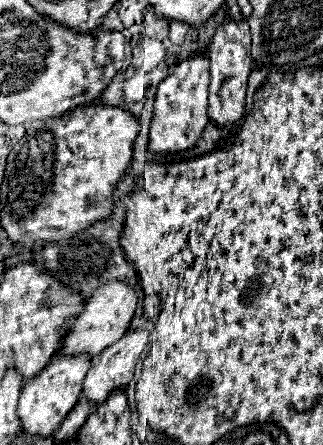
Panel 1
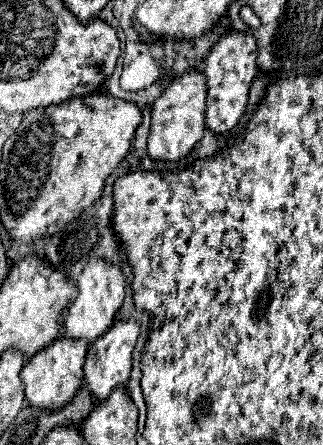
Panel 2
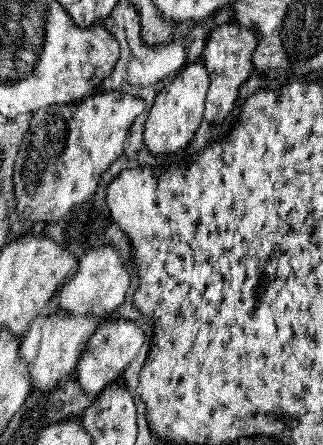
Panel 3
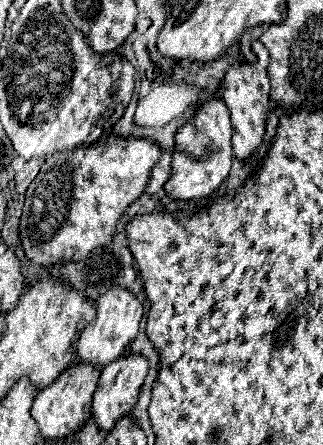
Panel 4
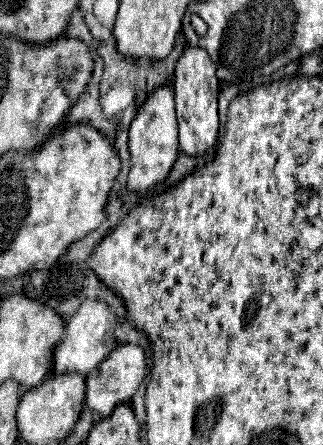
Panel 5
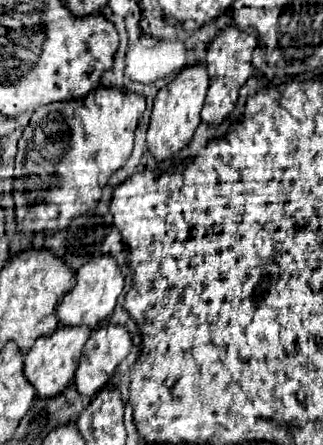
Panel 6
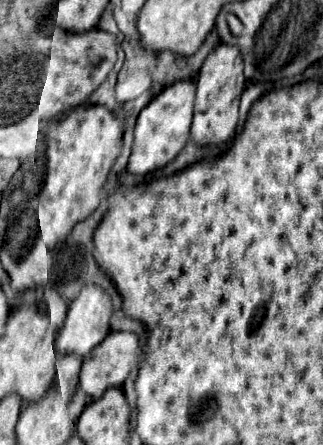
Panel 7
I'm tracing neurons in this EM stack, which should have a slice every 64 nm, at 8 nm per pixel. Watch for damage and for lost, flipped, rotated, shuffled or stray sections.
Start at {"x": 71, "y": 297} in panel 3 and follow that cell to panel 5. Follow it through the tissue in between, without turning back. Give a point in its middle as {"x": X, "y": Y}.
{"x": 91, "y": 341}

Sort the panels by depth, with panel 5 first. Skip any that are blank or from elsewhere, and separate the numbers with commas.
5, 7, 1, 2, 4, 6, 3

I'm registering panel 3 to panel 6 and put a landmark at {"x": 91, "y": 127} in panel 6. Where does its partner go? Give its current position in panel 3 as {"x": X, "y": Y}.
{"x": 87, "y": 128}

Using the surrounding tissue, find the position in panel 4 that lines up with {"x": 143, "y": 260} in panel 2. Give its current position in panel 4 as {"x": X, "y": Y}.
{"x": 157, "y": 303}

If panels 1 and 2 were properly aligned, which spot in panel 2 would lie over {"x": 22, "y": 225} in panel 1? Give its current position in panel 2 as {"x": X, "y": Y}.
{"x": 22, "y": 223}

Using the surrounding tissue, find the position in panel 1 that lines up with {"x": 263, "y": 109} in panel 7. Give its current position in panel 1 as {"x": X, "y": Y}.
{"x": 268, "y": 93}

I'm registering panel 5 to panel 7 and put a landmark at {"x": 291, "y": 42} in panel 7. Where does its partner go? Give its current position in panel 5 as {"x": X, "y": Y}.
{"x": 268, "y": 42}

